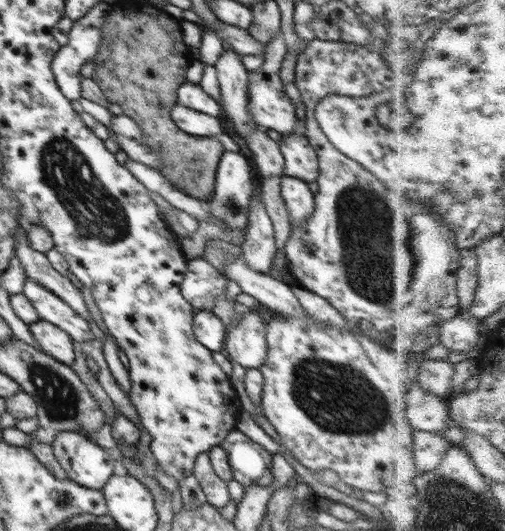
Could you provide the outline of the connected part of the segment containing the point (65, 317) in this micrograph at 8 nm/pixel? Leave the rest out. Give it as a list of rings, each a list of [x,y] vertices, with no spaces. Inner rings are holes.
[[[26,277],[22,293],[27,296],[41,320],[49,321],[67,331],[77,342],[96,342],[88,321],[37,281]]]

